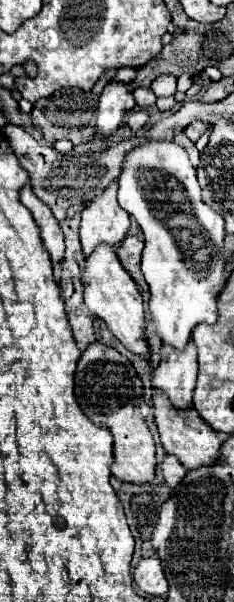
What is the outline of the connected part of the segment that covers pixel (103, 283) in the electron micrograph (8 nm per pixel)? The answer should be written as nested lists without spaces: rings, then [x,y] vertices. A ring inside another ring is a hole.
[[[100,244],[100,248],[94,248],[90,256],[84,260],[82,276],[84,284],[84,304],[94,314],[100,316],[110,332],[134,354],[140,354],[148,360],[148,344],[144,338],[144,306],[142,306],[142,294],[136,286],[136,282],[130,278],[130,274],[122,268],[120,260],[116,258],[114,248],[110,244]]]

